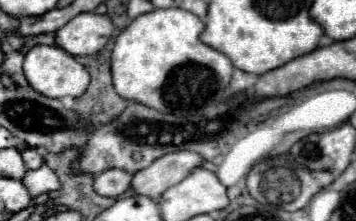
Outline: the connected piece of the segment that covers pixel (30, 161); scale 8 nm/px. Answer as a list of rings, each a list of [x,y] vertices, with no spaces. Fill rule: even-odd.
[[[22,151],[22,159],[28,169],[38,169],[44,163],[44,157],[40,155],[40,151]]]

